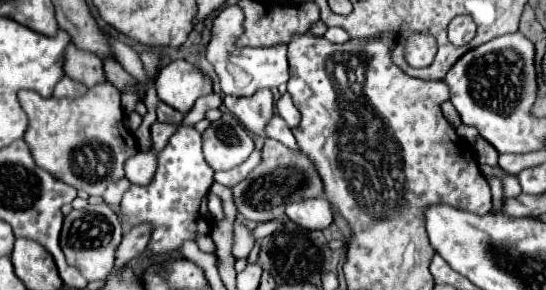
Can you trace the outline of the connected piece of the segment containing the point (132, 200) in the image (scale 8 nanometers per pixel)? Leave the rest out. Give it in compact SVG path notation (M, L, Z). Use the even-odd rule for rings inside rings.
M182 125L166 143L166 147L158 155L158 169L150 185L138 187L132 185L128 193L122 197L122 221L128 221L132 227L140 221L152 223L152 239L148 249L152 253L170 255L176 253L182 241L194 239L196 233L208 233L210 229L198 229L198 221L206 221L206 225L214 223L206 209L206 195L212 187L214 171L208 167L202 155L202 135L194 129L194 125Z

